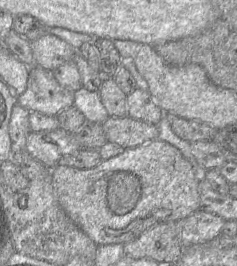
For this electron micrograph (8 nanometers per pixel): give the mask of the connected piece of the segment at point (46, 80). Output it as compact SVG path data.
M37 66L30 68L27 87L17 97L18 105L48 116L56 116L73 103L74 91L61 86L52 71Z

